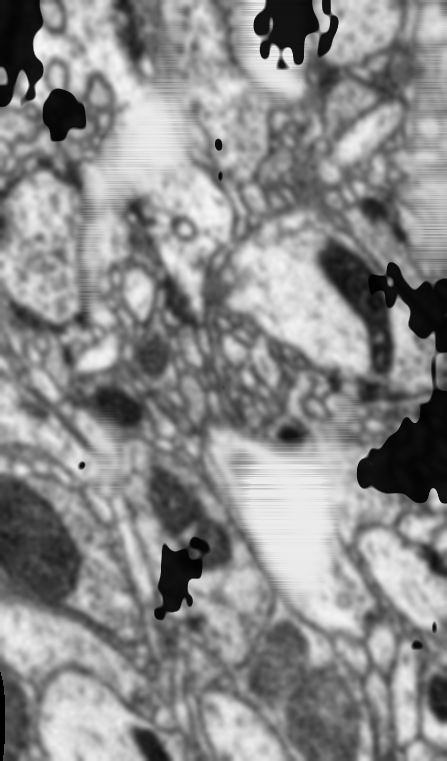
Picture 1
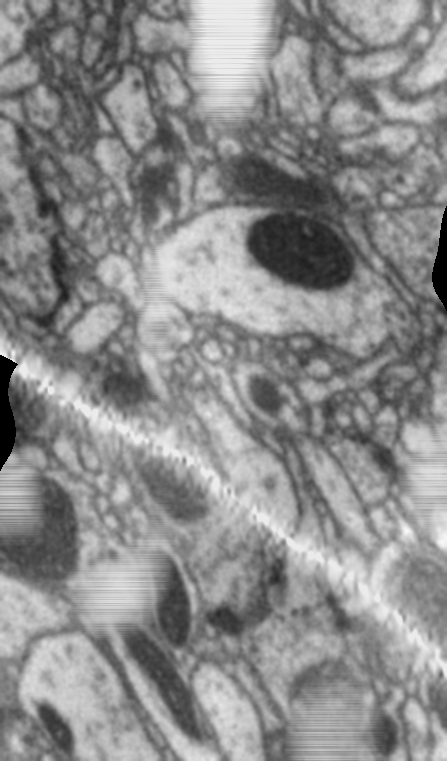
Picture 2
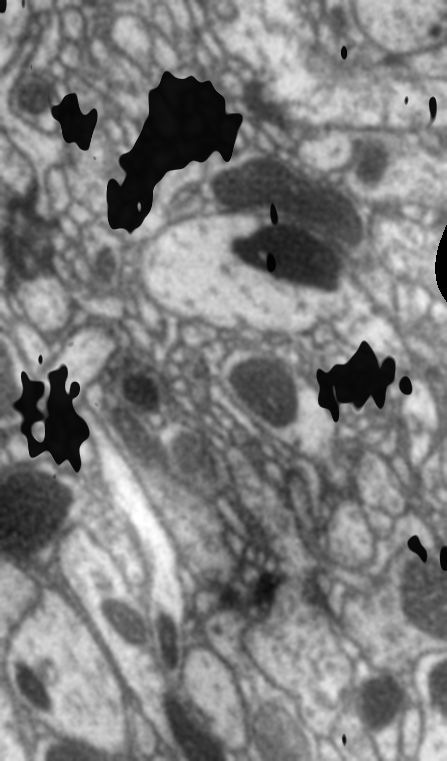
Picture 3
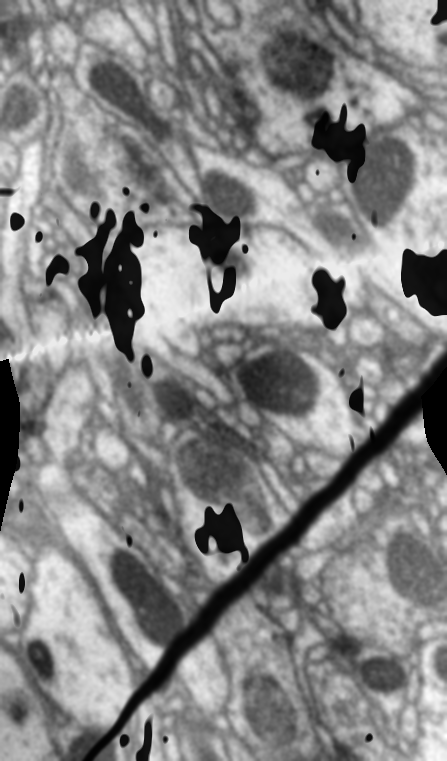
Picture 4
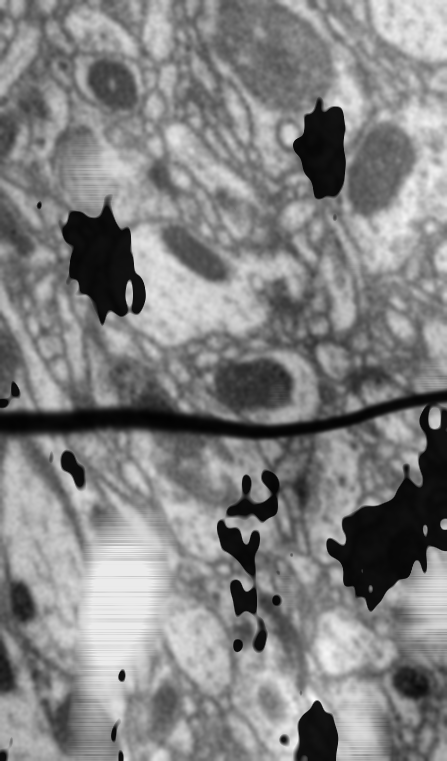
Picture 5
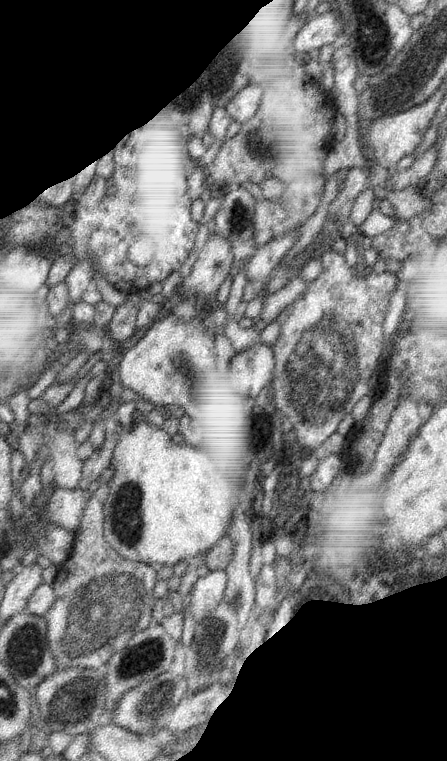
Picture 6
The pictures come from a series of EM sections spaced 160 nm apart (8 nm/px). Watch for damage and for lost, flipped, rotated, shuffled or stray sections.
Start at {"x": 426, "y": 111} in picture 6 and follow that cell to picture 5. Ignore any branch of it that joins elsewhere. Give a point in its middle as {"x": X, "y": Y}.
{"x": 341, "y": 642}

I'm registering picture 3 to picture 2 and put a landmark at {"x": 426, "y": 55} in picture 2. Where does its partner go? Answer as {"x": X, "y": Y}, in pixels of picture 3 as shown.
{"x": 436, "y": 61}

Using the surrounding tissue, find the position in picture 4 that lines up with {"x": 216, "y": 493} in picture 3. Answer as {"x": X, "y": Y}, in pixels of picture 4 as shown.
{"x": 244, "y": 507}

